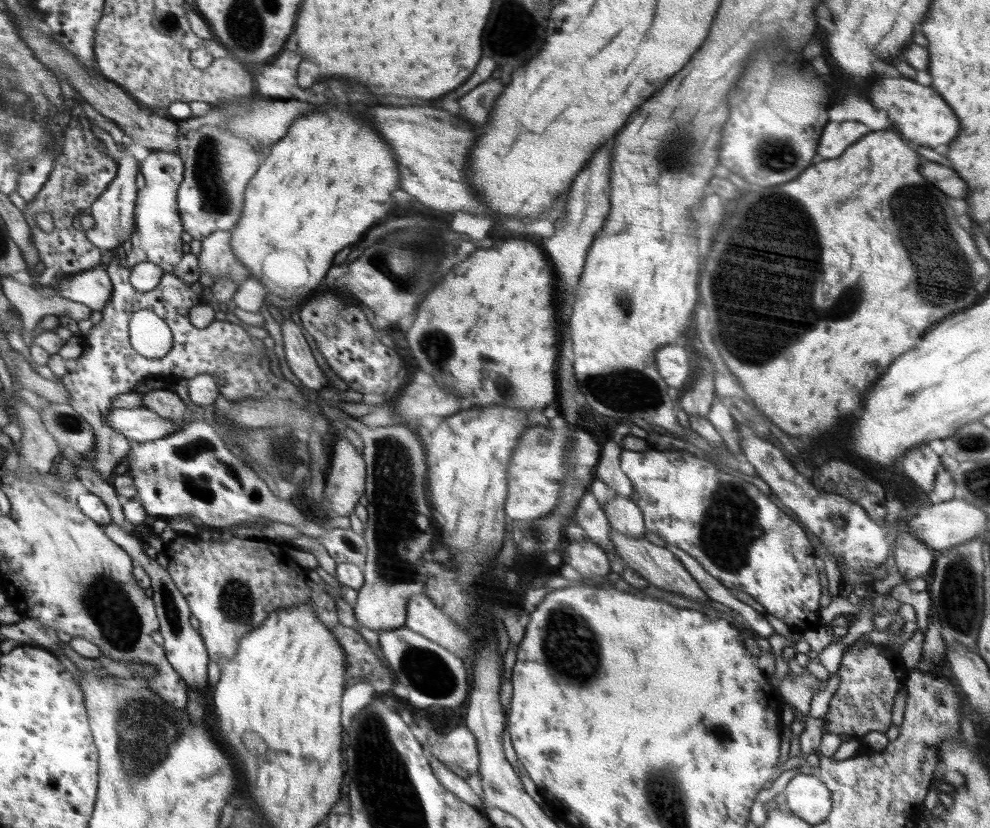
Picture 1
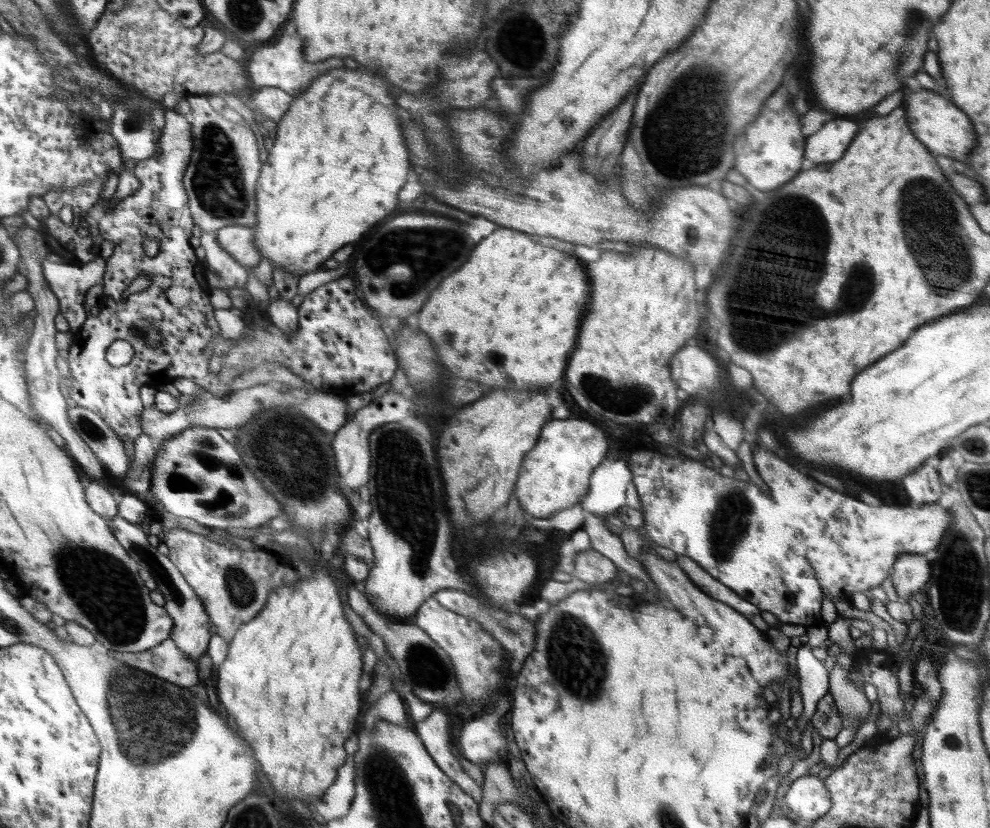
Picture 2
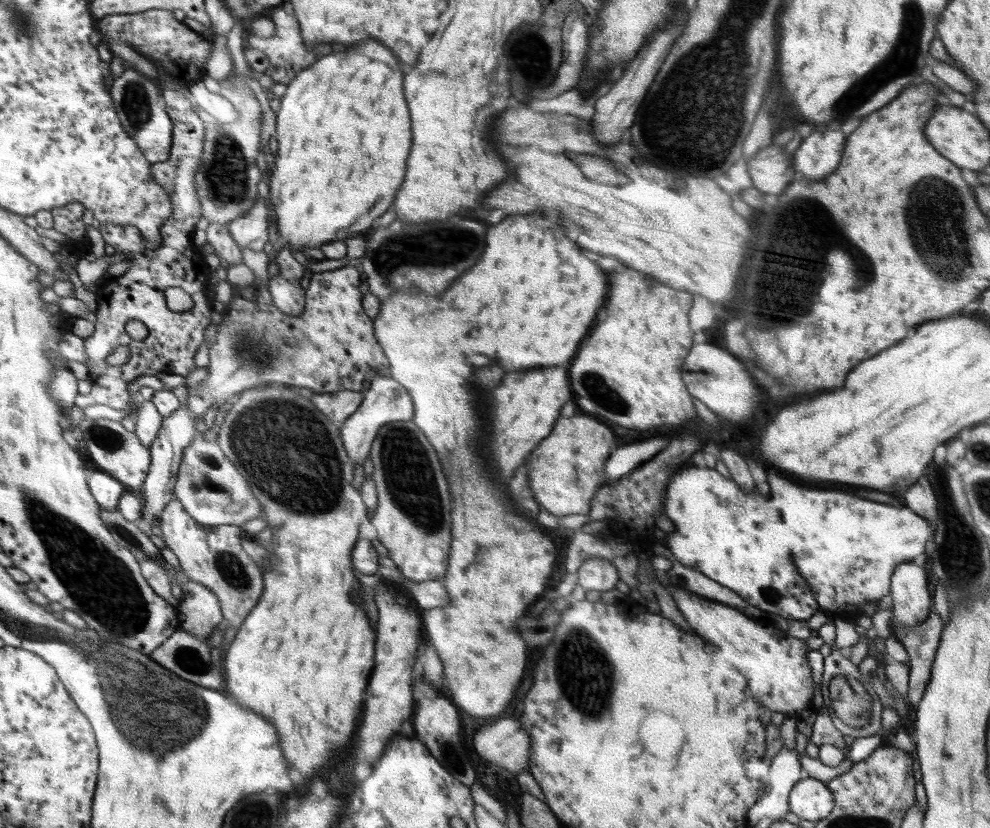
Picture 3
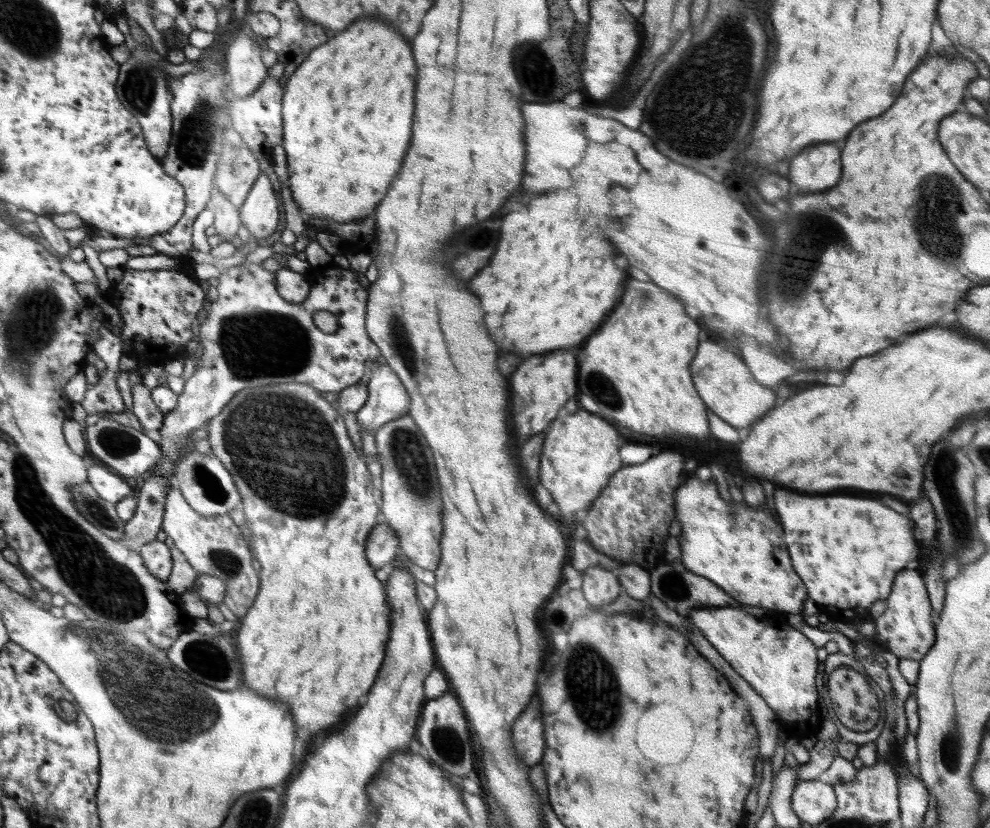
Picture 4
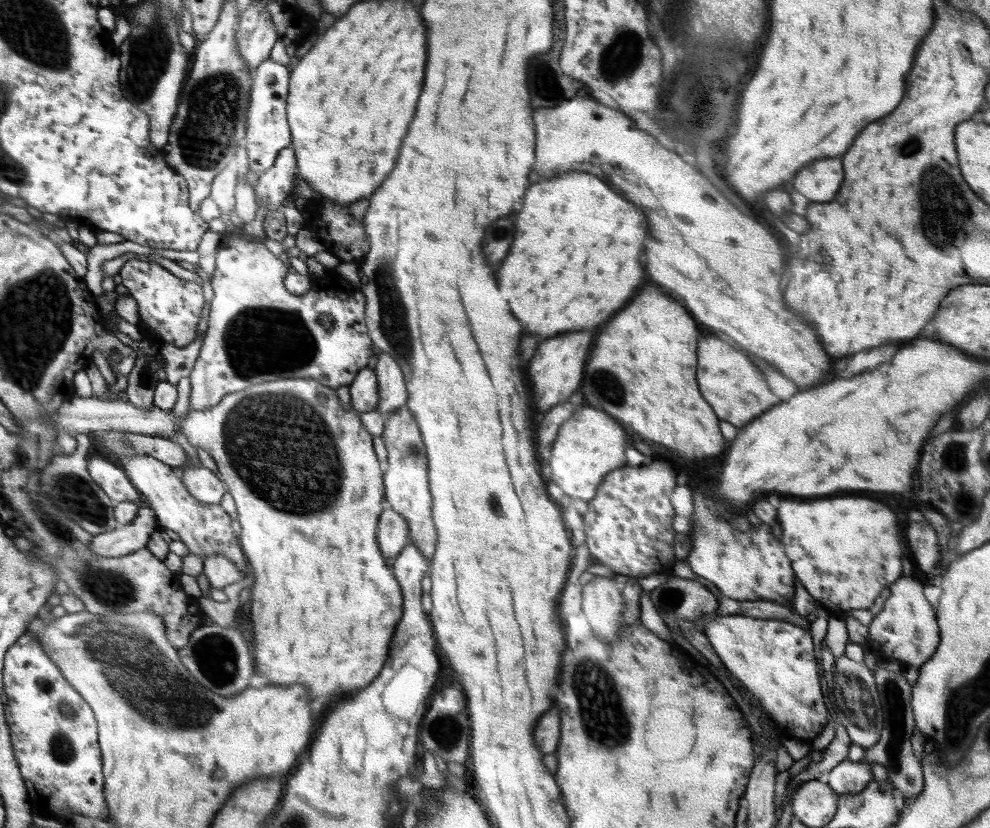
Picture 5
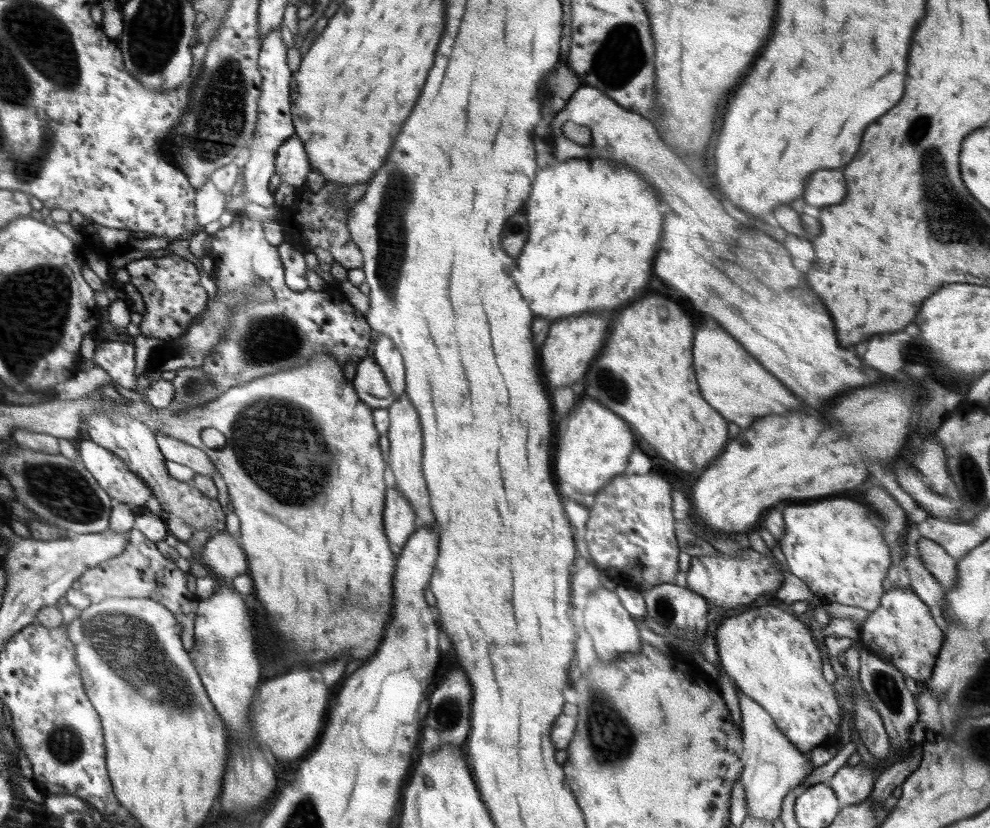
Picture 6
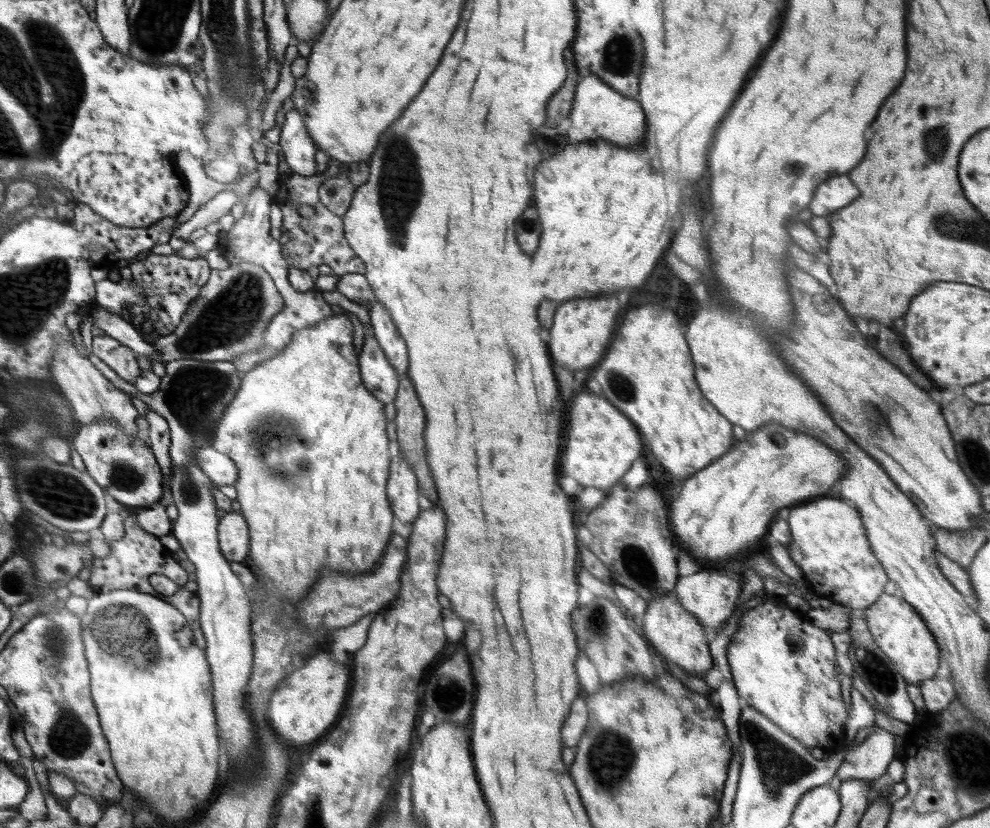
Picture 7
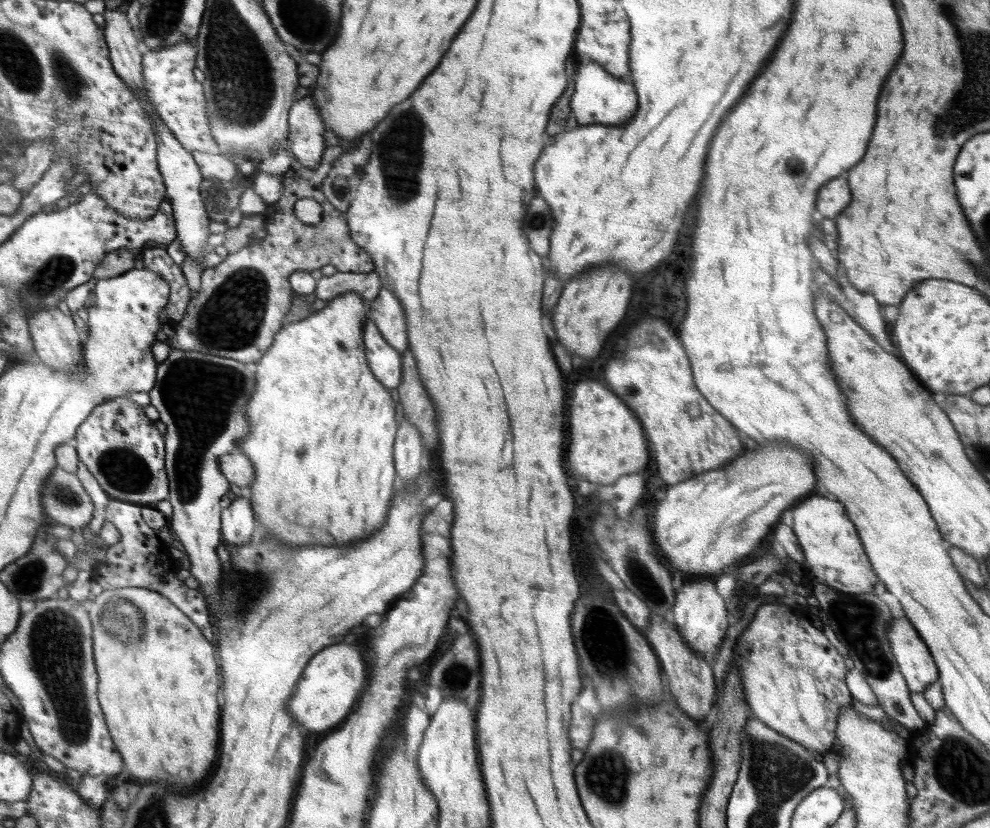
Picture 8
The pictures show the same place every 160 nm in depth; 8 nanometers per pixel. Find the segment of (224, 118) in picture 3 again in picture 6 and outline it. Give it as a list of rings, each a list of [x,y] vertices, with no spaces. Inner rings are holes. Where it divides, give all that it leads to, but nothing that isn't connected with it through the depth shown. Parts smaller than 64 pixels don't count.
[[[275,28],[271,30],[261,41],[261,49],[259,57],[257,58],[258,70],[262,75],[262,84],[260,89],[260,96],[258,97],[258,122],[256,122],[256,130],[254,130],[254,138],[249,145],[249,160],[244,166],[244,172],[241,174],[241,178],[244,180],[244,189],[237,197],[229,197],[226,202],[225,210],[235,214],[241,213],[246,204],[258,204],[266,208],[275,206],[275,196],[271,192],[271,185],[275,181],[275,158],[277,150],[288,140],[293,134],[295,134],[295,128],[293,118],[291,115],[292,101],[290,100],[290,79],[292,78],[292,71],[286,64],[286,44],[282,41],[280,35],[281,28]]]

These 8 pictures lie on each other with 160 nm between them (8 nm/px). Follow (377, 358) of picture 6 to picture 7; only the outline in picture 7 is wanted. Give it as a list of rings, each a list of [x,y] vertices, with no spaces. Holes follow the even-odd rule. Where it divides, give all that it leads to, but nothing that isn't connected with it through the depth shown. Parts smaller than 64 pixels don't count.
[[[374,301],[369,309],[369,317],[374,337],[384,351],[389,365],[395,369],[399,377],[404,376],[407,374],[409,363],[407,346],[400,337],[391,316],[383,304]]]

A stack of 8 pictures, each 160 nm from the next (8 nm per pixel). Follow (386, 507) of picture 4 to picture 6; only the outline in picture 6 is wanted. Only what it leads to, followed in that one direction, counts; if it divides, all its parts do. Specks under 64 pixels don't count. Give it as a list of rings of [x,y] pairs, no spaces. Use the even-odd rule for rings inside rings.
[[[403,392],[388,408],[389,429],[387,437],[390,442],[390,465],[395,479],[395,488],[405,496],[417,516],[417,528],[434,526],[435,516],[431,511],[429,490],[422,474],[423,429],[419,421],[419,414]]]

